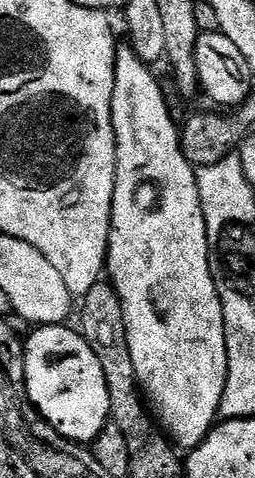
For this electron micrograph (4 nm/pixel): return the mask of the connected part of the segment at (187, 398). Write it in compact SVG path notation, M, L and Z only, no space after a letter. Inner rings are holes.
M129 45L115 50L112 125L116 144L116 181L106 271L124 309L128 353L132 353L132 369L136 369L141 394L148 400L153 418L170 442L179 448L193 449L202 444L219 418L218 410L228 377L228 315L222 312L222 299L210 272L211 232L204 221L198 176L182 152L180 131L164 101L161 82L157 78L154 80L150 71L153 70L143 59L136 57Z

